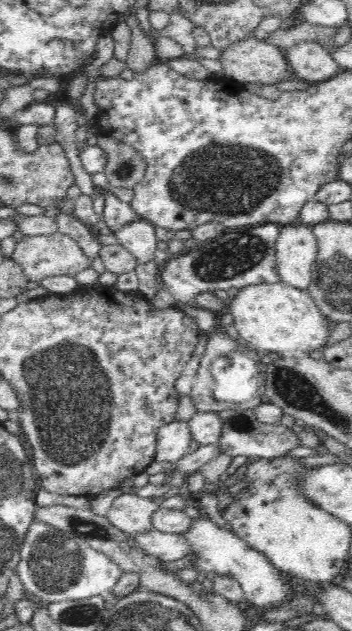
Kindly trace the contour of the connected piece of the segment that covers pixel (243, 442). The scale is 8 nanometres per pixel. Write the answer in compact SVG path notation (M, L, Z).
M234 408L232 410L218 410L216 413L222 419L222 436L217 442L218 447L231 457L247 456L251 460L274 459L283 457L290 450L300 446L300 438L292 431L292 428L284 426L280 422L266 424L256 419L252 409Z

